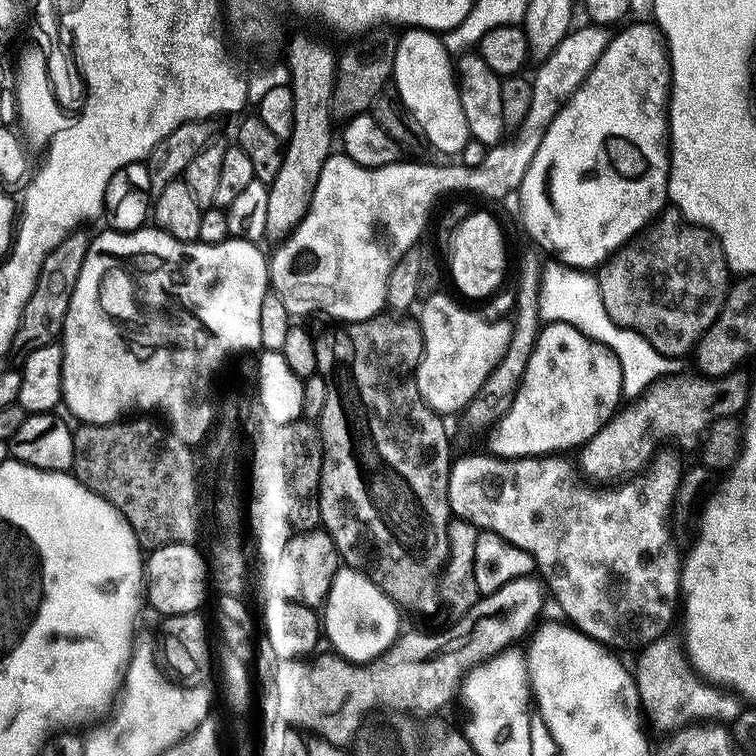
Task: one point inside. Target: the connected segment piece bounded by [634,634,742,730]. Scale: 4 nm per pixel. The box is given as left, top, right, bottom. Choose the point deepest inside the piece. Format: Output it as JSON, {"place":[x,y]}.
{"place":[671,695]}

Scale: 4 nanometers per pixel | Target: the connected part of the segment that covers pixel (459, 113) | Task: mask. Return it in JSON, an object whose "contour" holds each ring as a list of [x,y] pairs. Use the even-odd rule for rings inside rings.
{"contour":[[[409,27],[405,36],[396,42],[396,57],[392,67],[391,83],[396,84],[395,95],[422,126],[429,145],[441,152],[441,157],[459,157],[461,150],[470,139],[466,113],[462,110],[460,87],[456,85],[456,72],[453,57],[446,50],[443,39],[426,28]]]}

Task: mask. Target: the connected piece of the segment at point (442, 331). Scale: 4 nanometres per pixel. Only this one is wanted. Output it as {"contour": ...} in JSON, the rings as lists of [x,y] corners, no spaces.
{"contour":[[[444,292],[427,296],[419,305],[418,323],[424,339],[424,353],[416,371],[416,385],[434,411],[441,414],[464,412],[506,354],[512,337],[512,321],[508,318],[487,320],[463,308],[459,299],[451,300]]]}

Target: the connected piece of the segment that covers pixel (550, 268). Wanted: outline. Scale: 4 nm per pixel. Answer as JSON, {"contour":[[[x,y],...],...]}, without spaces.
{"contour":[[[559,262],[545,263],[540,280],[540,318],[544,322],[559,322],[574,326],[592,340],[605,344],[618,358],[624,375],[624,396],[639,398],[661,378],[668,378],[676,371],[677,361],[663,356],[654,350],[645,336],[639,336],[634,330],[618,326],[606,310],[600,293],[600,281],[595,275],[568,264]]]}

